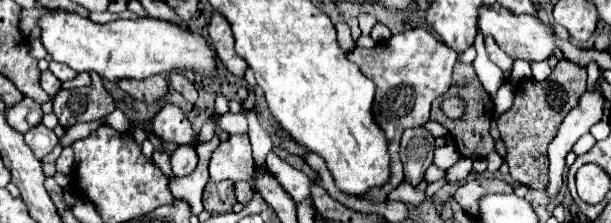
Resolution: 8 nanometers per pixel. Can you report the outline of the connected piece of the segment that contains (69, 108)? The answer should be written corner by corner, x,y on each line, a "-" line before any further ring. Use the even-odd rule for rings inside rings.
91,74
93,86
59,90
53,98
53,112
61,126
73,126
77,122
101,120
115,110
111,94
103,88
103,80

